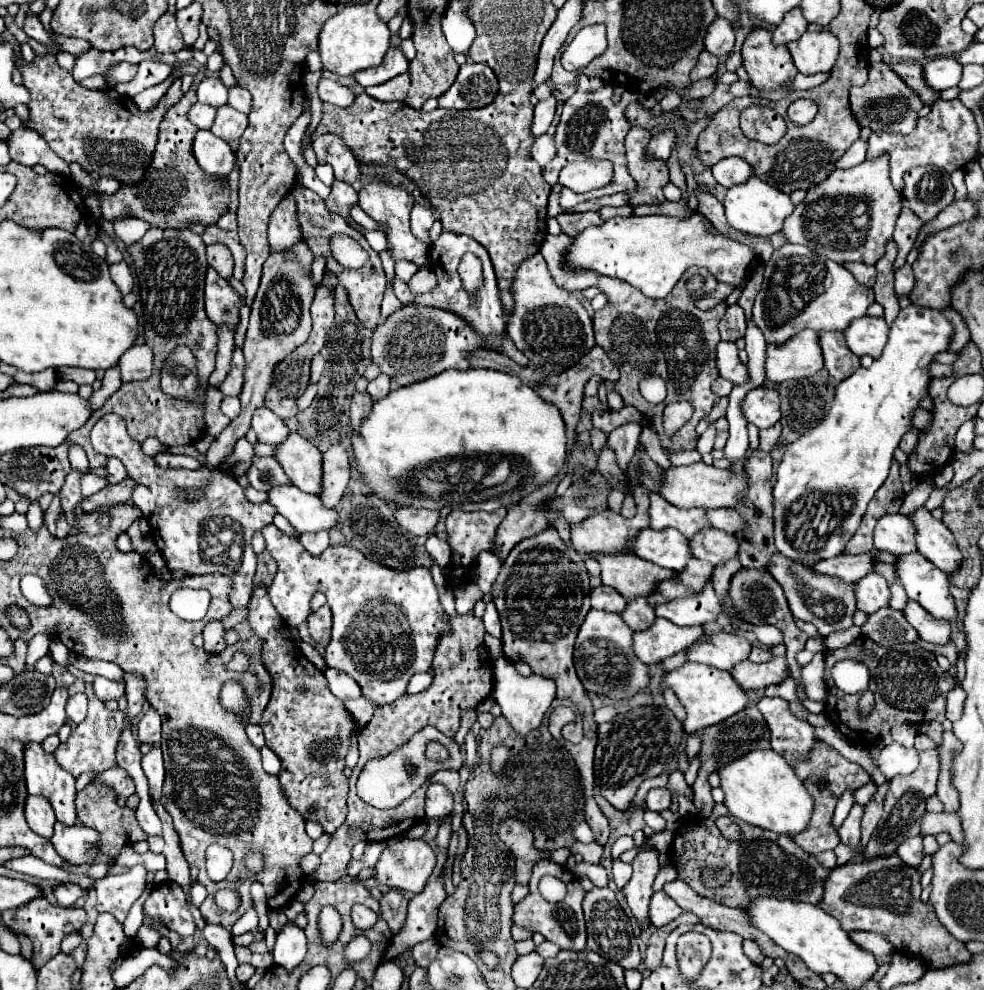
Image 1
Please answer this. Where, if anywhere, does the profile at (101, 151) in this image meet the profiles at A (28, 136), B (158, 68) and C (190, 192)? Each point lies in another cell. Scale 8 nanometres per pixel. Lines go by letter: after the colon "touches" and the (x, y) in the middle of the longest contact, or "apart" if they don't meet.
A: touches (48, 144)
B: touches (121, 94)
C: touches (154, 146)

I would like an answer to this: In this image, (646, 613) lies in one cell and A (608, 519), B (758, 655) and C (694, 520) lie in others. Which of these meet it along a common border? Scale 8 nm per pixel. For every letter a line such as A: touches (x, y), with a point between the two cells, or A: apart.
A: apart
B: apart
C: apart

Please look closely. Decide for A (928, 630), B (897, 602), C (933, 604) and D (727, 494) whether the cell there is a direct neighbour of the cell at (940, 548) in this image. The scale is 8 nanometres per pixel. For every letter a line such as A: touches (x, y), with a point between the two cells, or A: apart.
A: apart
B: apart
C: touches (932, 562)
D: apart

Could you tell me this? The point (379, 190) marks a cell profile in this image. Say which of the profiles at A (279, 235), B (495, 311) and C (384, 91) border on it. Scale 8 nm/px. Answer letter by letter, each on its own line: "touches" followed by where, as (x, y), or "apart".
A: apart
B: touches (428, 257)
C: apart

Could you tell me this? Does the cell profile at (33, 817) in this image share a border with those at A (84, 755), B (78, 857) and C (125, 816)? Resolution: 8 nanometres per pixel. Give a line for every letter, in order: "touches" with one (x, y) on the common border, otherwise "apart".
A: apart
B: touches (53, 829)
C: apart

